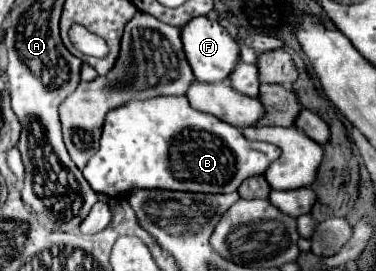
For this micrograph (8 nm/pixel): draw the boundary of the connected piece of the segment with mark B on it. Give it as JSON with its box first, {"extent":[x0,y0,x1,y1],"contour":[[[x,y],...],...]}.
{"extent":[82,96,280,198],"contour":[[[156,96],[152,100],[136,100],[136,102],[130,102],[130,104],[124,104],[120,108],[114,108],[106,114],[106,122],[104,122],[104,132],[102,132],[102,138],[100,138],[100,150],[90,158],[90,162],[86,164],[86,168],[82,170],[84,172],[84,178],[88,180],[88,184],[92,186],[94,192],[102,192],[110,198],[118,198],[118,196],[124,196],[128,194],[132,188],[164,188],[164,190],[184,190],[184,192],[212,192],[212,194],[218,194],[218,192],[234,192],[246,178],[250,176],[256,176],[256,174],[264,174],[264,170],[270,166],[270,162],[274,162],[276,158],[280,156],[280,150],[268,142],[250,142],[242,136],[240,128],[228,124],[228,122],[222,122],[218,120],[216,116],[212,114],[206,114],[206,112],[200,112],[200,110],[194,110],[186,96]]]}

